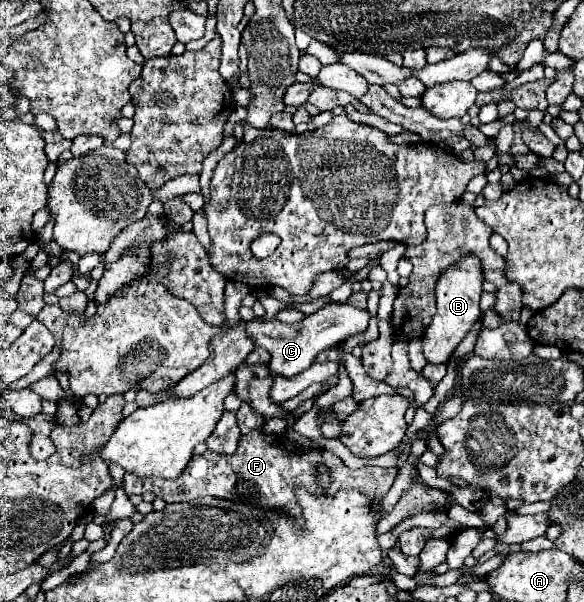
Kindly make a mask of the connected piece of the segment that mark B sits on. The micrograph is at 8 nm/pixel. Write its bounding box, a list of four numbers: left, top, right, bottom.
[423,254,483,364]

